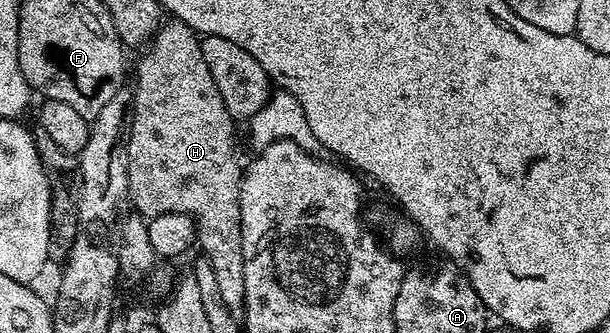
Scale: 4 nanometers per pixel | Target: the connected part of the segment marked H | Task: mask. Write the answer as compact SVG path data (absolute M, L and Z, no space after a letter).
M170 18L159 27L154 39L145 45L142 57L138 60L138 77L132 87L132 115L130 117L130 134L126 137L126 161L128 162L128 190L129 203L133 211L143 218L159 216L165 212L183 212L194 220L197 247L202 247L201 255L212 266L212 274L216 274L216 283L220 290L220 298L228 306L228 310L235 317L241 317L246 307L244 298L244 234L242 233L242 219L240 218L240 190L242 189L243 165L238 165L238 152L234 149L235 117L224 106L224 98L220 98L220 90L216 90L216 82L212 82L212 74L208 74L208 62L204 62L199 33L179 20Z

